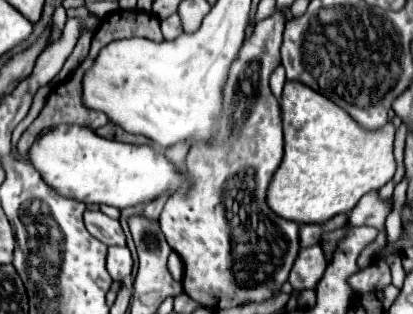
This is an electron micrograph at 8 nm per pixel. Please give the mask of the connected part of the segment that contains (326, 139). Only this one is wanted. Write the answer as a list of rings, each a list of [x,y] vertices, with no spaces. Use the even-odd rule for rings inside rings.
[[[286,81],[282,99],[282,129],[284,129],[284,157],[266,191],[268,207],[282,219],[310,225],[332,219],[338,213],[350,213],[362,195],[368,191],[380,189],[386,185],[396,171],[394,161],[394,125],[386,123],[382,131],[366,131],[356,123],[350,123],[350,117],[344,109],[334,105],[324,95],[318,95],[300,81]]]

